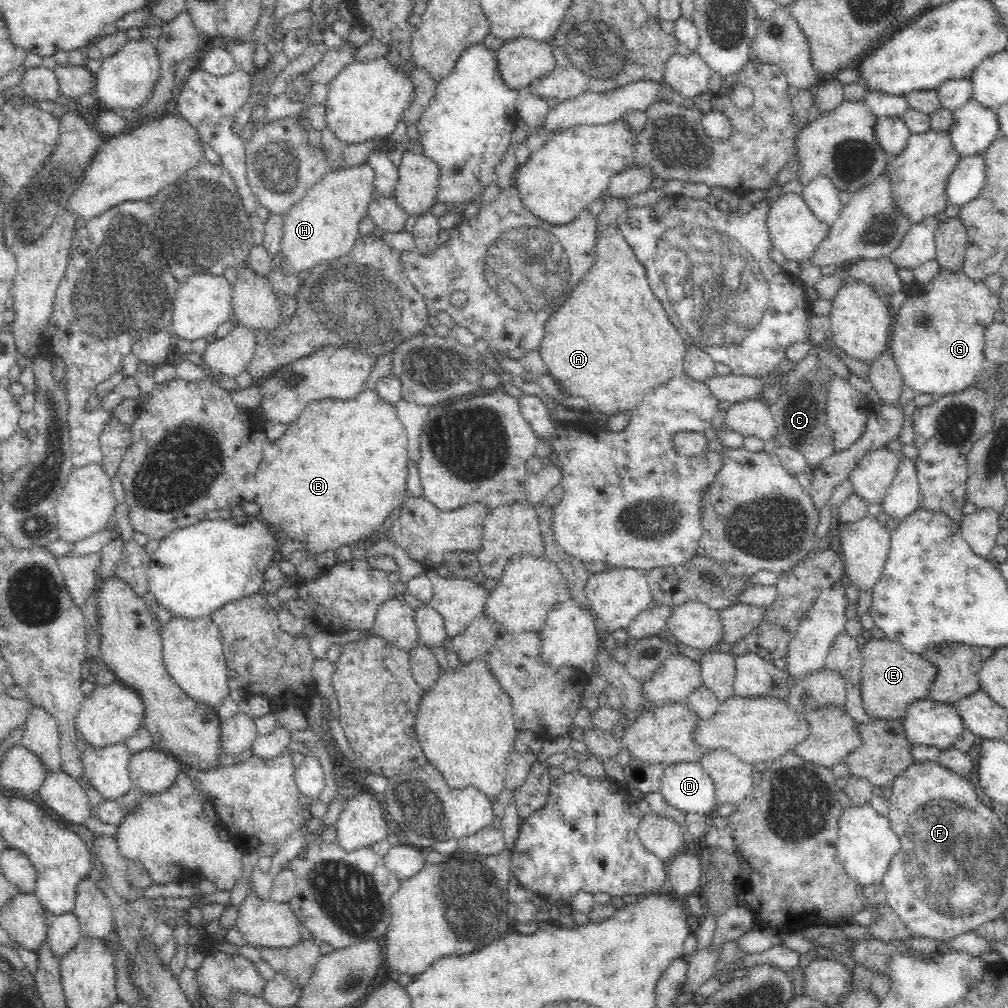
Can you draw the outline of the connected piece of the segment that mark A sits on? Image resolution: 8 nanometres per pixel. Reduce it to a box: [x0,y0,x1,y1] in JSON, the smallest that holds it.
[539,224,689,415]

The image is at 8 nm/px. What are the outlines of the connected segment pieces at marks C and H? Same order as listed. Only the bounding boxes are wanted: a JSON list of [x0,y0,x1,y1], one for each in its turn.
[[769,361,836,470],[280,163,374,275]]

